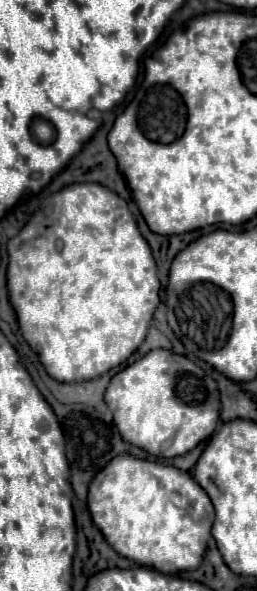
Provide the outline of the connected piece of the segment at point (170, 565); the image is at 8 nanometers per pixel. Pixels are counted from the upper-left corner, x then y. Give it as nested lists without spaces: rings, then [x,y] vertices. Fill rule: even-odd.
[[[128,454],[112,458],[108,466],[96,474],[88,492],[88,510],[94,524],[102,530],[108,544],[120,556],[142,566],[150,566],[162,574],[176,574],[198,568],[204,558],[210,528],[214,522],[214,506],[208,494],[188,474],[172,466],[158,466],[146,460],[138,460]]]

